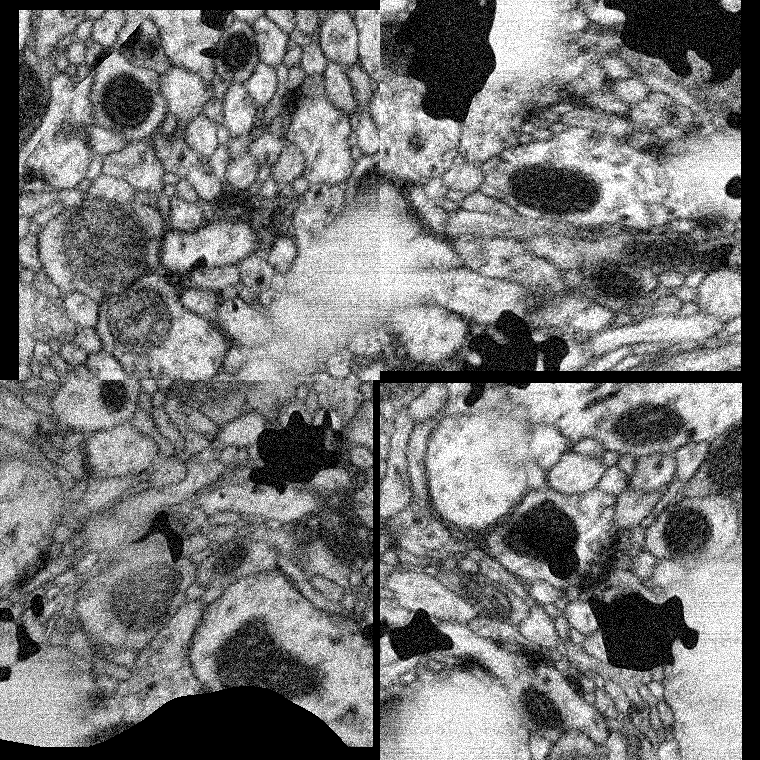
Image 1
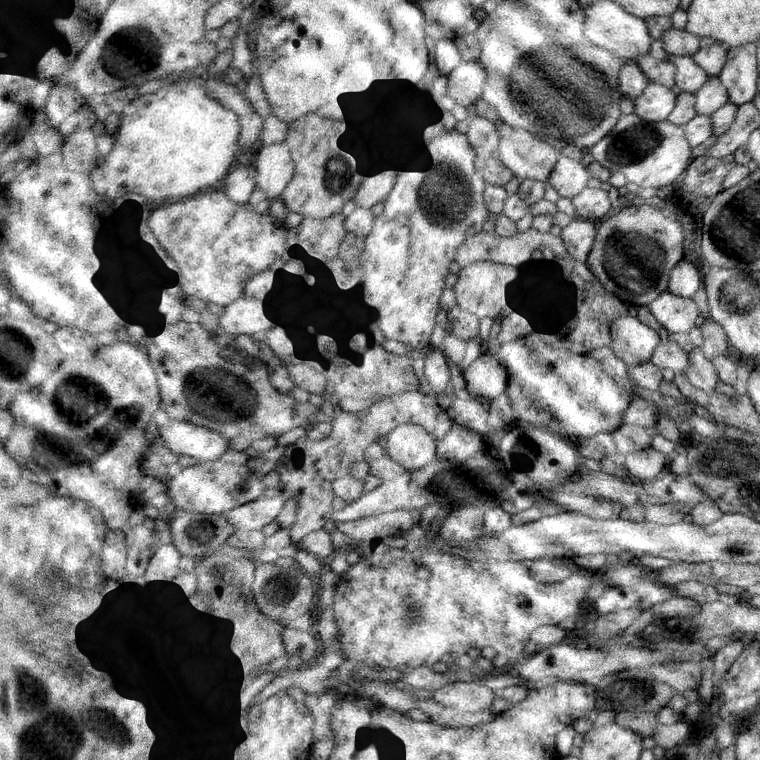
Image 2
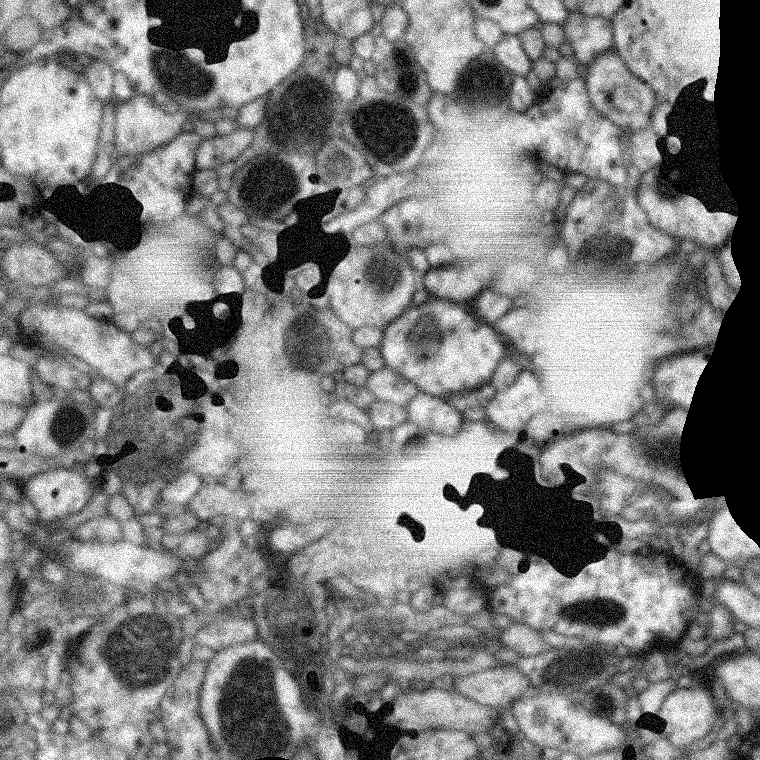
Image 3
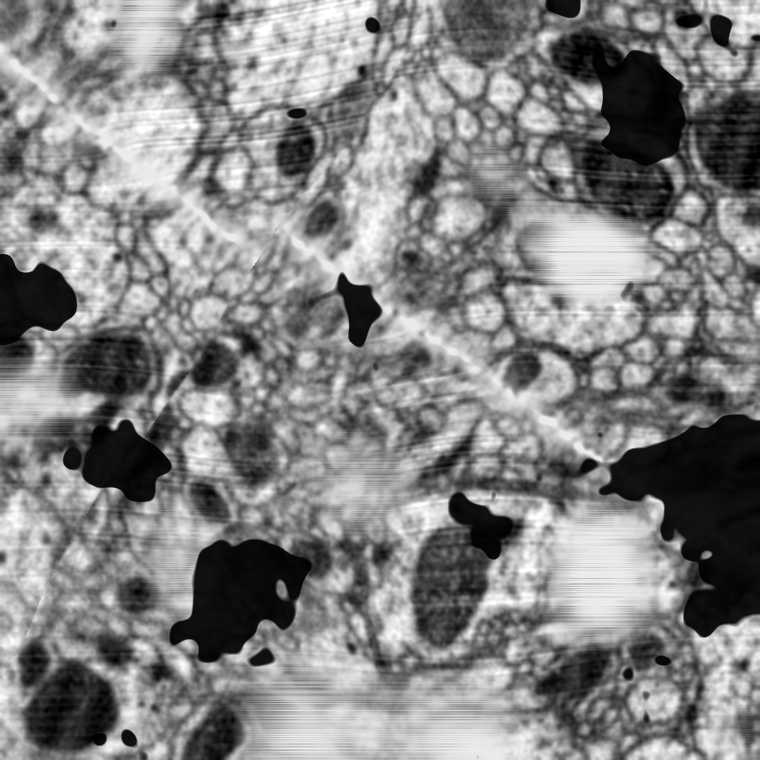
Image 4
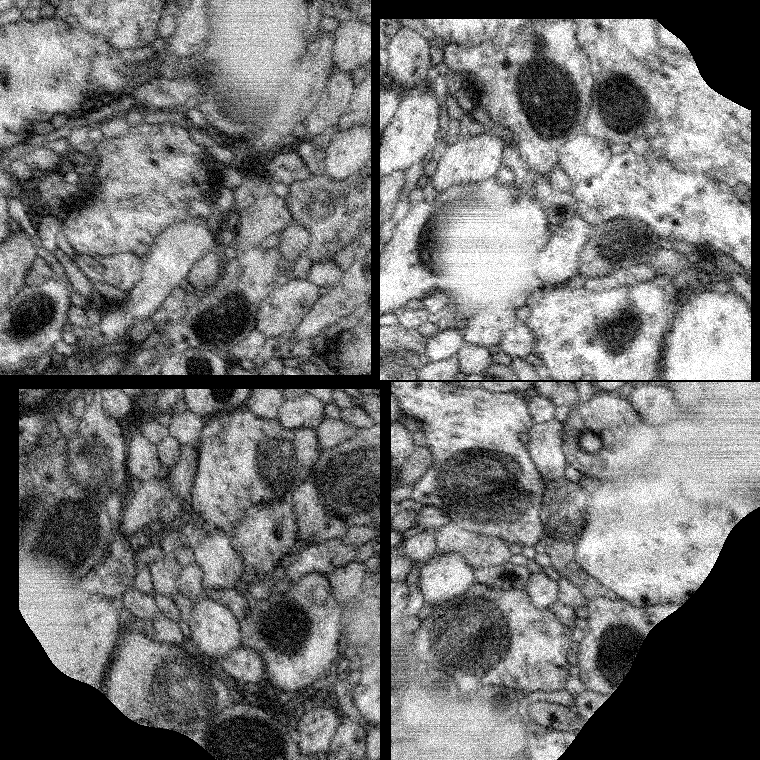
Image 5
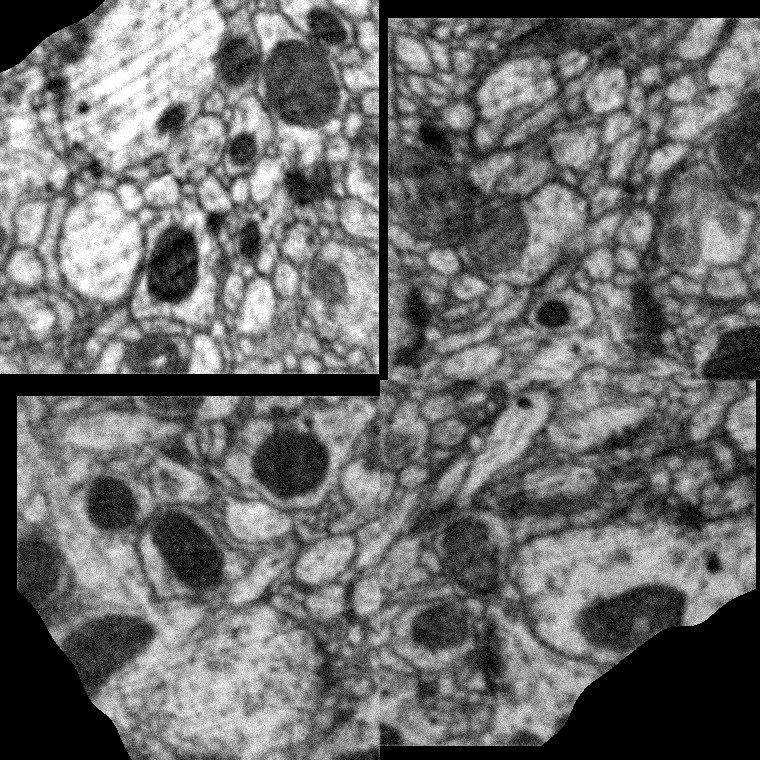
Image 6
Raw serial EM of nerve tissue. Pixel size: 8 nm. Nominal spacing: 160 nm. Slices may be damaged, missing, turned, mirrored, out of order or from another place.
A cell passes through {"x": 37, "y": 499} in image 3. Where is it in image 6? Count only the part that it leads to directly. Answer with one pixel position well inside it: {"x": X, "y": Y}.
{"x": 324, "y": 562}

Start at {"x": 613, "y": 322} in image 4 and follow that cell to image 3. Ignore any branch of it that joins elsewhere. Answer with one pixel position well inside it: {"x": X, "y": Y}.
{"x": 446, "y": 352}

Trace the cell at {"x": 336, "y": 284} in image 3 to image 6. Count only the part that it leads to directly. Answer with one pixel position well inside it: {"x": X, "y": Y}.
{"x": 416, "y": 199}

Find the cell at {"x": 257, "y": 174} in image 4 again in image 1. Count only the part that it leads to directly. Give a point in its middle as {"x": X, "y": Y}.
{"x": 654, "y": 473}

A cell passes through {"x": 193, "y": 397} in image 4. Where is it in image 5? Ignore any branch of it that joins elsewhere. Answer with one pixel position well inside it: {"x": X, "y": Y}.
{"x": 473, "y": 160}

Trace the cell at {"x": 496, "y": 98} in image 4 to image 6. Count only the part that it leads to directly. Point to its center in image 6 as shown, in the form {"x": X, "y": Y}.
{"x": 414, "y": 53}

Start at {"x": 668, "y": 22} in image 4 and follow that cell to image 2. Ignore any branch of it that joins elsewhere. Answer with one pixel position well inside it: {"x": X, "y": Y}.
{"x": 748, "y": 121}

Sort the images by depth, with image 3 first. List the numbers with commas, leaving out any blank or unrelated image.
3, 1, 6, 5, 2, 4

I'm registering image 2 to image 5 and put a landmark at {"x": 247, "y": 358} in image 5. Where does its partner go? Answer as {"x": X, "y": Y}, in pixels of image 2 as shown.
{"x": 477, "y": 433}

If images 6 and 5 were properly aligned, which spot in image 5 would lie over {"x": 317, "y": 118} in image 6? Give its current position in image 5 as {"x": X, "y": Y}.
{"x": 464, "y": 463}

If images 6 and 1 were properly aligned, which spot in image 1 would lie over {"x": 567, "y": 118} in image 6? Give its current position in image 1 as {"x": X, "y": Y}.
{"x": 260, "y": 298}

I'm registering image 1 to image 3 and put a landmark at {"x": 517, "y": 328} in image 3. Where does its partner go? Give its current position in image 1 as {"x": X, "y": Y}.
{"x": 230, "y": 319}

